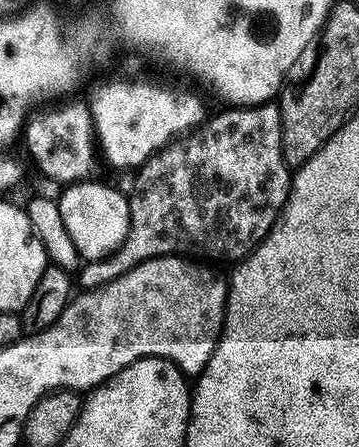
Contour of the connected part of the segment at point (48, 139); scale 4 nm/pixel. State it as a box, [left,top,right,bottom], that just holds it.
[25,100,97,188]

